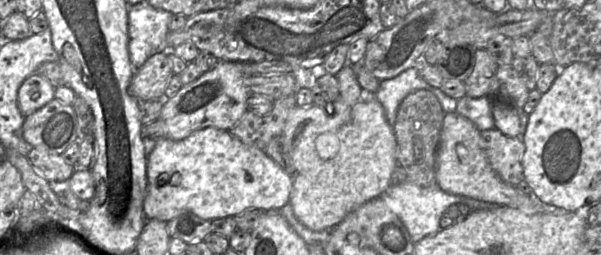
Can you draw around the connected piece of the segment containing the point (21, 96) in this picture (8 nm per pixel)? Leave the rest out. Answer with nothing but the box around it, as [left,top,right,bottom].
[18,73,55,117]

